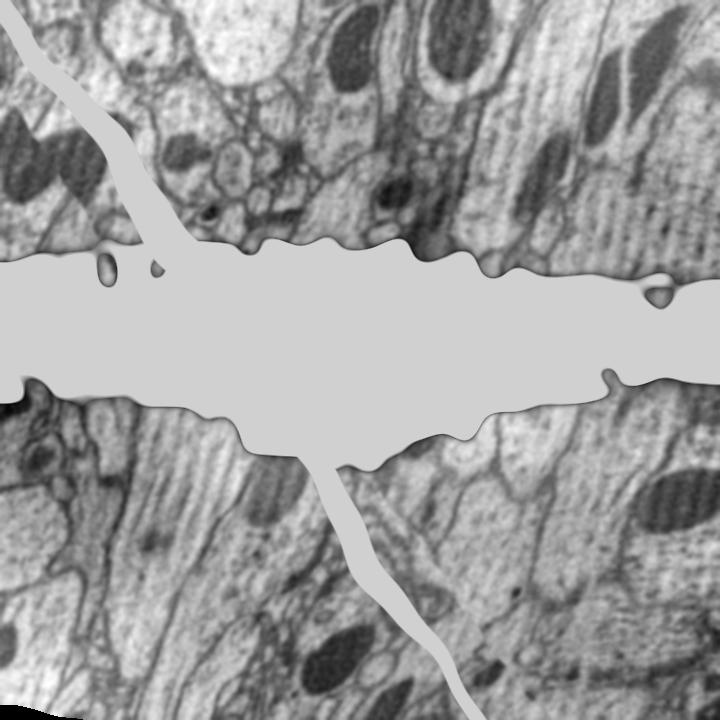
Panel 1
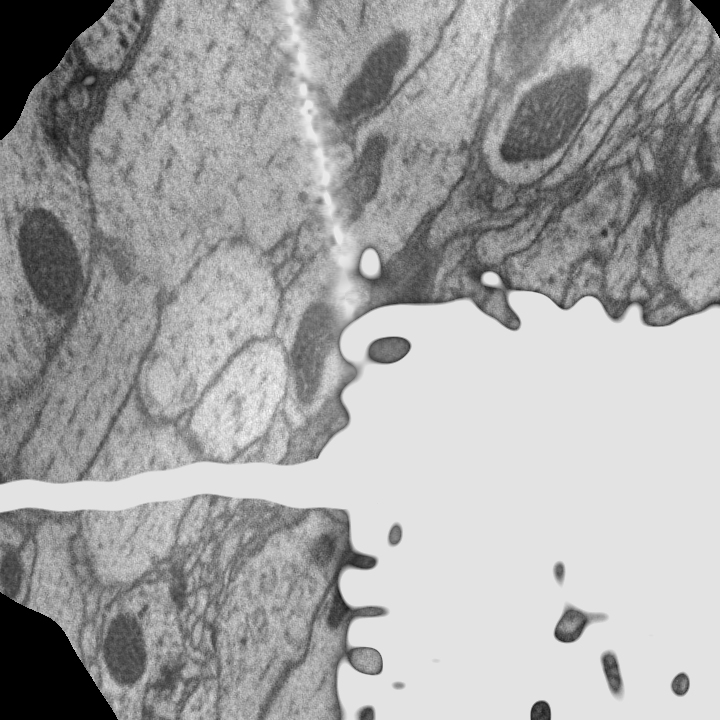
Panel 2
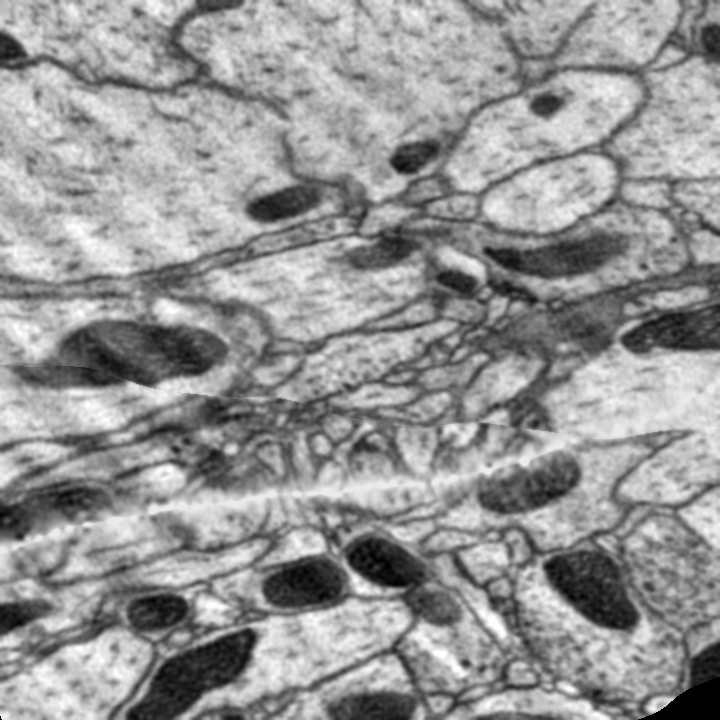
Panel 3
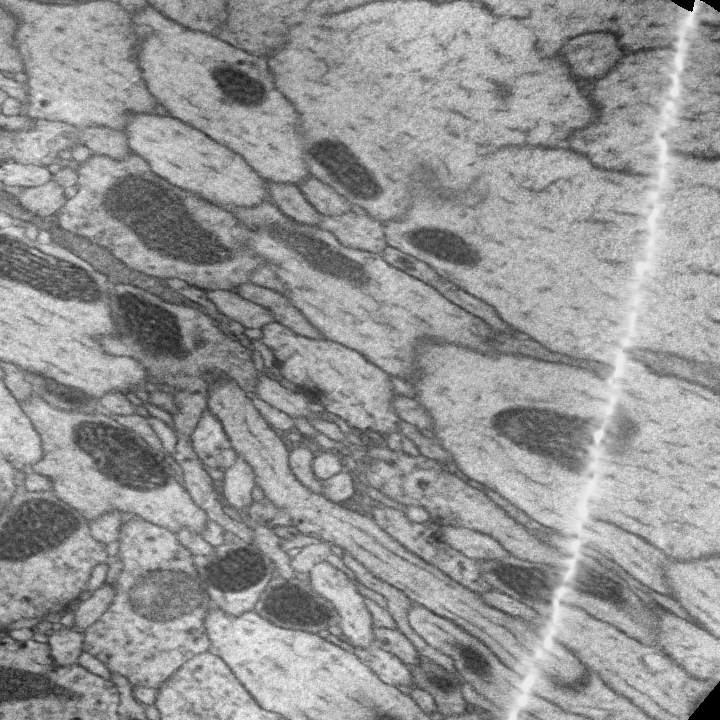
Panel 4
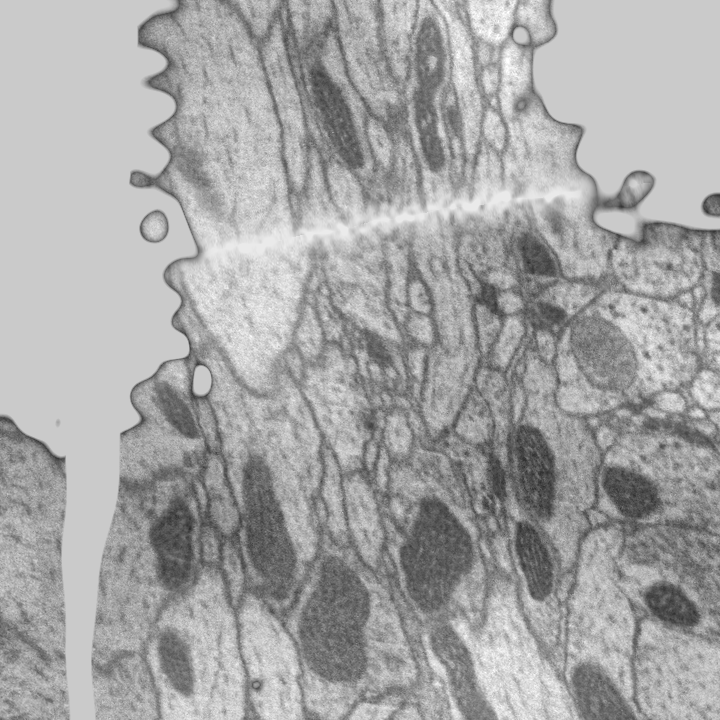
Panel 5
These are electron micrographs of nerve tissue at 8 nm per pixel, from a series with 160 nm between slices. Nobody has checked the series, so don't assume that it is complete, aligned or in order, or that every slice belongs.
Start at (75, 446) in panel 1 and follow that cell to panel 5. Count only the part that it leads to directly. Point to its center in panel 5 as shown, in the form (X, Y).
(623, 349)

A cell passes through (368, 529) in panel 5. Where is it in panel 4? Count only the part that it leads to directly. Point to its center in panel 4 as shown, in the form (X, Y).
(227, 303)

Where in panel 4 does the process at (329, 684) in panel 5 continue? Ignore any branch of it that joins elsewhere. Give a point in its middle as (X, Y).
(147, 225)

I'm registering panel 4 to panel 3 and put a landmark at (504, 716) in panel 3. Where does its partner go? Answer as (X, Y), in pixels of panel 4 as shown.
(80, 676)

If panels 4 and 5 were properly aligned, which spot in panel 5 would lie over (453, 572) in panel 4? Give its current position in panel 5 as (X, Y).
(367, 159)

